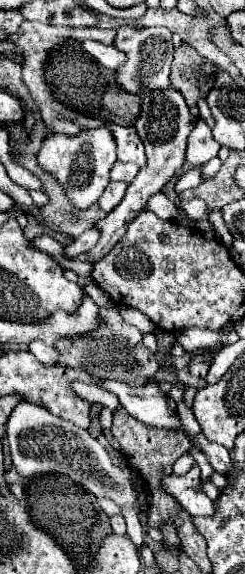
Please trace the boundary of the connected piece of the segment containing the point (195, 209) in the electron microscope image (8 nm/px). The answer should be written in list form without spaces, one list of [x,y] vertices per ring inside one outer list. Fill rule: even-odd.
[[[193,199],[191,201],[184,200],[180,203],[180,207],[186,212],[186,214],[196,221],[208,221],[208,211],[206,206],[206,203],[200,199]]]

